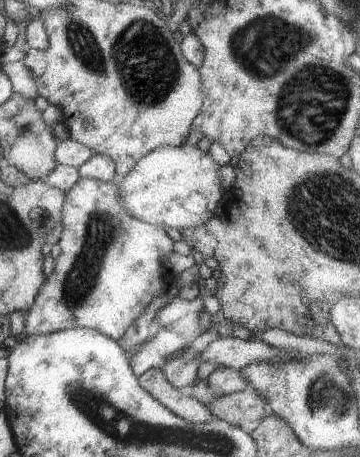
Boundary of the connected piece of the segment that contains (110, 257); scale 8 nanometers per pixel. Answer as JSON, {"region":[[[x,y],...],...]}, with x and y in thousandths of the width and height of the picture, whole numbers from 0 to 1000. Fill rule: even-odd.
{"region":[[[219,387],[183,418],[172,457],[167,558],[153,565],[153,586],[128,608],[100,646],[94,665],[72,681],[72,713],[47,748],[67,737],[139,731],[178,720],[244,716],[333,744],[358,713],[400,687],[411,667],[467,626],[467,595],[453,567],[481,549],[483,527],[453,495],[400,486],[358,466],[336,440],[336,411],[325,394],[281,396]]]}

